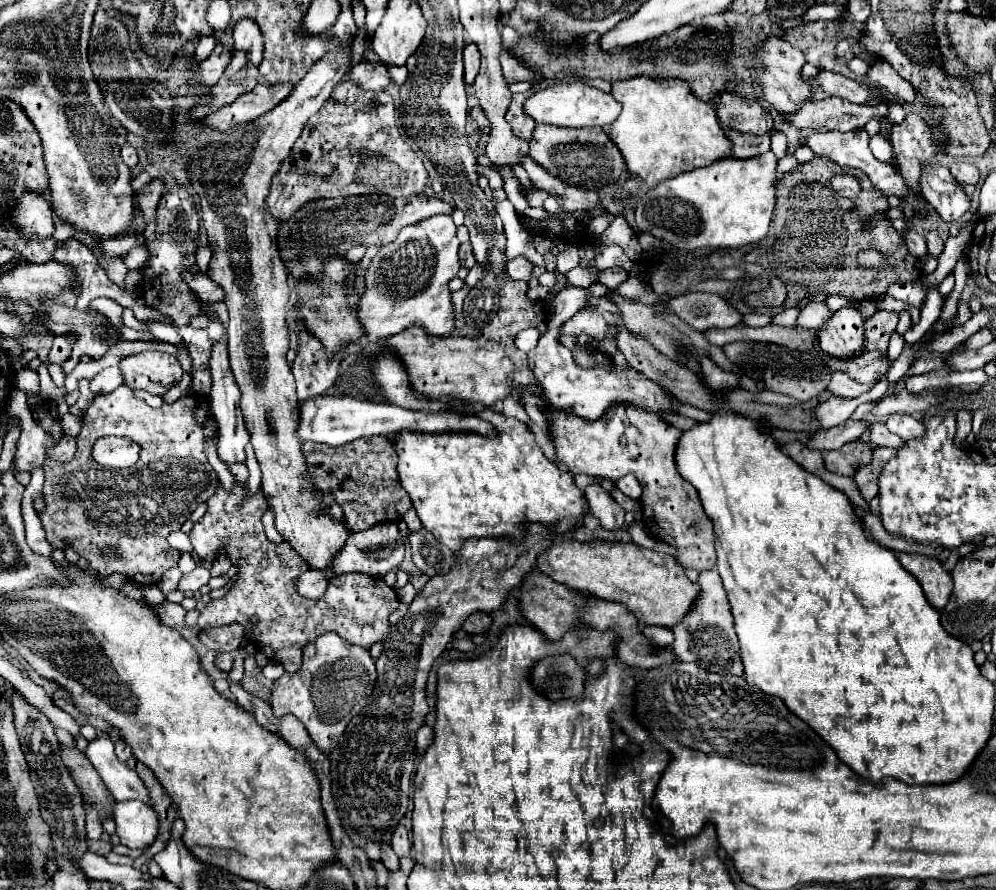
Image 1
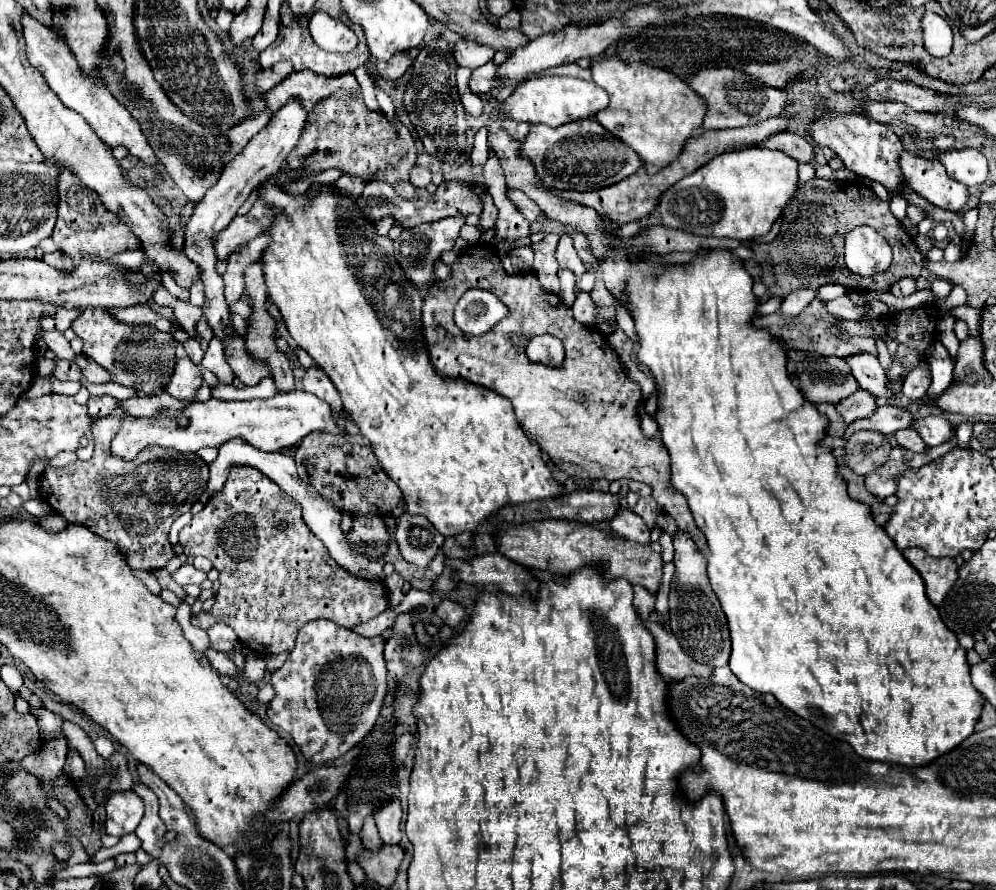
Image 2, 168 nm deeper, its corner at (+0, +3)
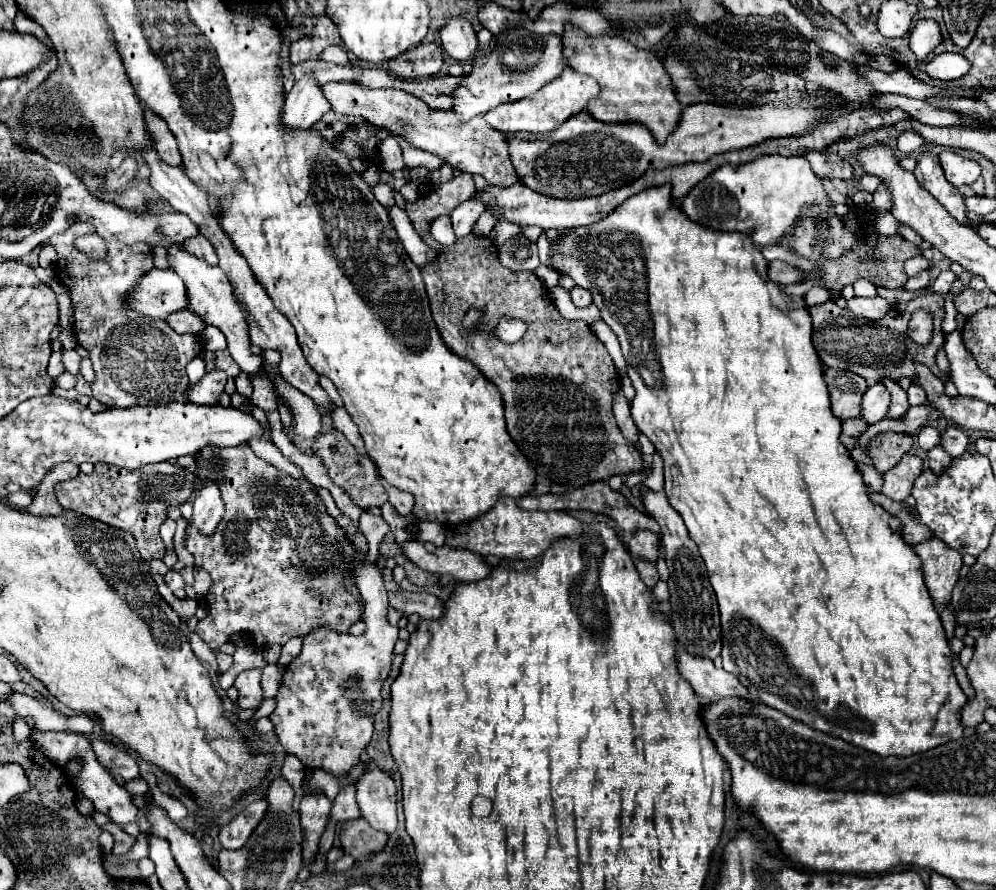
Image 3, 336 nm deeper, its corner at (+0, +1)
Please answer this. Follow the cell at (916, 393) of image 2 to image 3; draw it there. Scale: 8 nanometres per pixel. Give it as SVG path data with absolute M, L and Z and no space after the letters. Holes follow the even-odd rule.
M912 383L906 393L908 393L908 403L910 403L910 405L924 405L924 403L926 403L926 393L924 393L924 389L918 387L916 383Z

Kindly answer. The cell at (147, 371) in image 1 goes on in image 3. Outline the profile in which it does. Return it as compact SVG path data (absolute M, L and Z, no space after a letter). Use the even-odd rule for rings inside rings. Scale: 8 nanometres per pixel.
M210 371L194 385L188 385L190 403L216 403L218 395L224 391L228 375L224 371Z

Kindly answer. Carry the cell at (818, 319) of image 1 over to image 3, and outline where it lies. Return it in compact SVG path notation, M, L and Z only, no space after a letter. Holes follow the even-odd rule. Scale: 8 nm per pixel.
M854 297L854 299L848 301L848 309L852 309L854 315L858 315L858 317L878 321L888 313L890 305L888 305L888 301L884 297L874 297L874 299Z

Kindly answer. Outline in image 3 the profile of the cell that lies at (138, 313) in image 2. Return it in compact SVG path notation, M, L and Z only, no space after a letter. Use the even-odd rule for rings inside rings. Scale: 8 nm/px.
M184 309L184 311L178 311L178 313L172 313L166 317L166 323L176 331L176 333L200 333L204 329L204 323L202 319L192 313L190 309Z

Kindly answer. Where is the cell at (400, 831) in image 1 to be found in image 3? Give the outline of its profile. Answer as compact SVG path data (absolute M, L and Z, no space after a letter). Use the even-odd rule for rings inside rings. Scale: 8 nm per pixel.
M370 763L366 775L356 783L356 801L362 817L376 829L392 835L396 831L396 785L388 773Z

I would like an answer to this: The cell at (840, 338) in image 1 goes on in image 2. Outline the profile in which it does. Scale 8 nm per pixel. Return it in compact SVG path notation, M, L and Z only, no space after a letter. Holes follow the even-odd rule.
M854 355L850 359L846 359L852 375L856 377L858 385L866 391L870 391L874 397L880 399L894 399L896 393L892 389L888 389L888 377L886 371L882 369L882 365L878 363L876 357L872 355Z

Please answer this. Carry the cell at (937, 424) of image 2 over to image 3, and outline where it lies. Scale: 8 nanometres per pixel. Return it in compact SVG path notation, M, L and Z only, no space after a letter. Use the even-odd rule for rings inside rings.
M954 425L948 427L948 429L940 435L940 447L942 447L946 453L950 453L950 457L960 457L960 455L966 451L968 443L970 443L968 435L966 435L960 427L954 427Z

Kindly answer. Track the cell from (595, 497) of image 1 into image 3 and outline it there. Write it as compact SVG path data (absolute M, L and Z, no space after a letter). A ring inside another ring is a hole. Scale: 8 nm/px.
M638 529L632 533L632 539L628 541L628 549L634 557L644 557L650 561L656 561L658 557L658 537L648 529Z

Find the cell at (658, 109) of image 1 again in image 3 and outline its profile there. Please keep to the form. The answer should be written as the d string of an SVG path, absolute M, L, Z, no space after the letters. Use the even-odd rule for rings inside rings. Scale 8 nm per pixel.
M566 25L562 39L570 67L594 77L602 89L600 99L592 99L592 103L588 103L588 113L596 121L608 125L644 125L656 143L664 145L666 137L680 123L682 105L676 99L672 77L664 69L662 61L654 53L634 47L624 37L588 37L570 25Z

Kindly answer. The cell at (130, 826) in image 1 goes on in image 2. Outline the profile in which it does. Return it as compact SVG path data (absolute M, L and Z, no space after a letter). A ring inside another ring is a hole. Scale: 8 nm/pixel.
M132 789L110 793L104 803L104 809L108 817L106 833L116 835L116 837L132 833L138 827L144 813L142 799Z

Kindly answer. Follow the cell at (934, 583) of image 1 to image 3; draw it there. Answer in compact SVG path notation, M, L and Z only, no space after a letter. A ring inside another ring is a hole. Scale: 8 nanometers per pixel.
M928 539L914 545L914 553L922 559L924 581L936 607L948 605L950 593L958 581L962 567L962 555L940 543L940 539Z

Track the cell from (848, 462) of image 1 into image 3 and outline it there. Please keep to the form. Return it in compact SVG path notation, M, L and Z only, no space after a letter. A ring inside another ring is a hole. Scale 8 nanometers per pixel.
M878 433L870 439L870 445L866 449L868 457L872 459L872 465L878 473L884 473L892 469L904 453L912 449L912 437L904 433Z

